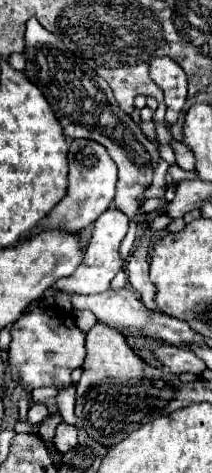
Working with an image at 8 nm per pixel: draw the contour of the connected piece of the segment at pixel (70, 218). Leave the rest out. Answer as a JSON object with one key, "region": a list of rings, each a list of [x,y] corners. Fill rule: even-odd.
{"region":[[[76,139],[70,143],[68,151],[70,159],[70,173],[68,173],[68,193],[66,197],[44,217],[44,221],[30,233],[36,235],[40,231],[48,229],[62,229],[66,233],[78,233],[86,229],[90,223],[94,223],[114,201],[114,189],[116,189],[116,163],[108,155],[108,151],[96,143],[96,141],[82,141]]]}

